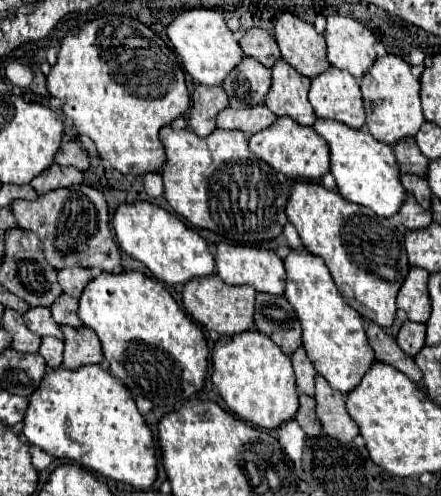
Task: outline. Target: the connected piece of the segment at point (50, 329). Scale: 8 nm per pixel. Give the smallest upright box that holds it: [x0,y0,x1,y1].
[23,308,63,340]

